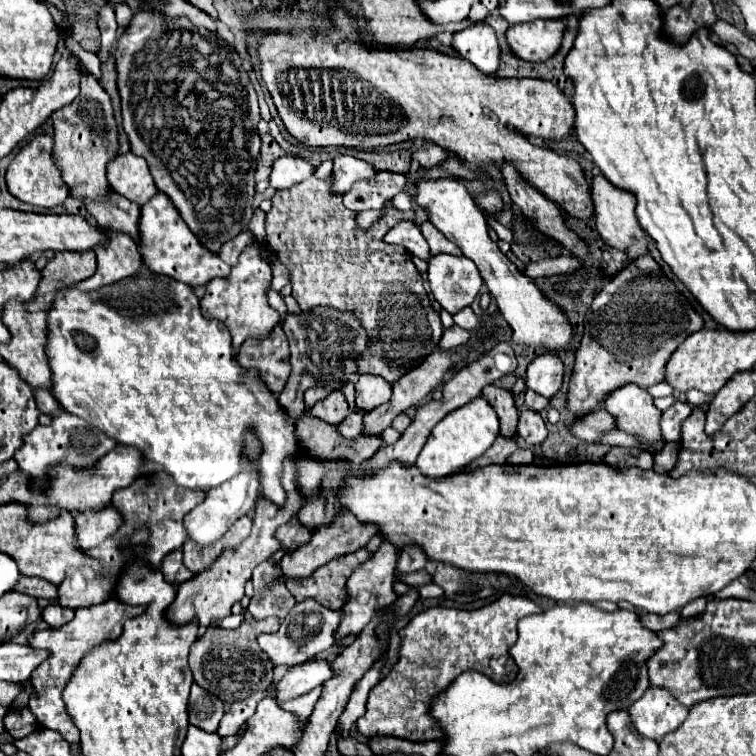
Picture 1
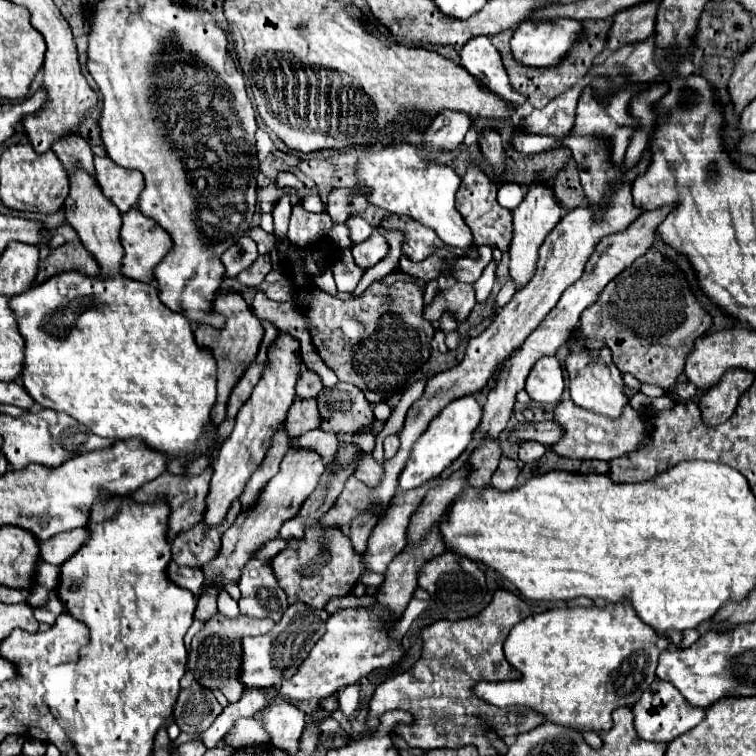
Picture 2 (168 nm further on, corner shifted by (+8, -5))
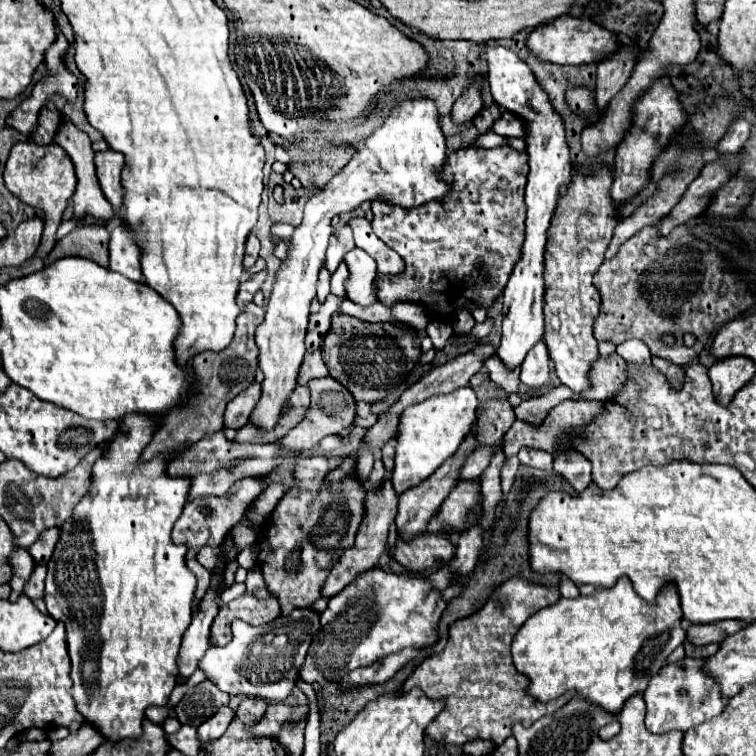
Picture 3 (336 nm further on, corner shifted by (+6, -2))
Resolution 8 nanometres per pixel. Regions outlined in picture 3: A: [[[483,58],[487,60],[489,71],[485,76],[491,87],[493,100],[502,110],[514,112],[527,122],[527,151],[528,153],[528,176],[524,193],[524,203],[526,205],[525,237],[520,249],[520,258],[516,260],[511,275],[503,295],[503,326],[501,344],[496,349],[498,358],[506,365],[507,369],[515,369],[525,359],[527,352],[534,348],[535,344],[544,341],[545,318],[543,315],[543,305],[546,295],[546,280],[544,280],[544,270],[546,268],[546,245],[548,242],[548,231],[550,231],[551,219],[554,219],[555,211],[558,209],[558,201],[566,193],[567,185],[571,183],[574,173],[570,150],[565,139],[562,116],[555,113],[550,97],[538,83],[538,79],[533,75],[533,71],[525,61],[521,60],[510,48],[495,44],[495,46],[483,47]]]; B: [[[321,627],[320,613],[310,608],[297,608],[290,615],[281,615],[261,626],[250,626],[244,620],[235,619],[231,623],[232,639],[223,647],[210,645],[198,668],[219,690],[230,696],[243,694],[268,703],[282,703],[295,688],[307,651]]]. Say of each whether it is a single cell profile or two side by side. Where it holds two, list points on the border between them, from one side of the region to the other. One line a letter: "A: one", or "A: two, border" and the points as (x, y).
A: one
B: one

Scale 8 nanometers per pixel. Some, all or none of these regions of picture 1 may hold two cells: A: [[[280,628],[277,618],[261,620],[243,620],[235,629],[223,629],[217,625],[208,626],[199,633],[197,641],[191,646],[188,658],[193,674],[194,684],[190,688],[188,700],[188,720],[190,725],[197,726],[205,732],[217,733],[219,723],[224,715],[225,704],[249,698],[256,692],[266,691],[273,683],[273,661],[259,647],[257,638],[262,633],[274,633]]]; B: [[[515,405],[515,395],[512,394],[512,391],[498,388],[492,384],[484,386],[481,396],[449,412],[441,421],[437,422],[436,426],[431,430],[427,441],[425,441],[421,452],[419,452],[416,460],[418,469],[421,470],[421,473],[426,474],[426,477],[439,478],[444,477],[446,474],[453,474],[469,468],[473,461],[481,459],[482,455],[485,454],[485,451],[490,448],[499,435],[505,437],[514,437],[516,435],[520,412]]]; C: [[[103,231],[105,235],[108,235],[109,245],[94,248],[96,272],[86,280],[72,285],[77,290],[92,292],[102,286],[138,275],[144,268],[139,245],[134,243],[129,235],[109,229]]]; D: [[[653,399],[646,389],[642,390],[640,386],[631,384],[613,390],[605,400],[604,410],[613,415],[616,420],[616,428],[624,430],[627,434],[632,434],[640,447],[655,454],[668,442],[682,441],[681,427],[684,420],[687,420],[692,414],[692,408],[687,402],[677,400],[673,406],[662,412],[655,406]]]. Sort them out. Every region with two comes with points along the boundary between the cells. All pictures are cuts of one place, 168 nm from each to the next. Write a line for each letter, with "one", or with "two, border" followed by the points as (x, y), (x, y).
A: two, border (194, 683), (196, 682), (216, 695), (223, 702)
B: two, border (480, 396), (494, 410), (498, 418), (500, 434)
C: one
D: two, border (662, 412), (659, 425), (662, 437), (667, 442)

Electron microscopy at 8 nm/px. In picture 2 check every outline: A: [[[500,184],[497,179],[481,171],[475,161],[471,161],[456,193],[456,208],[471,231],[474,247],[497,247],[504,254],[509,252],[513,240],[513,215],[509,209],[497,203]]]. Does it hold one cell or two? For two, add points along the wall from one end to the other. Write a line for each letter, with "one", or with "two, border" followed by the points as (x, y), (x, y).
A: one

